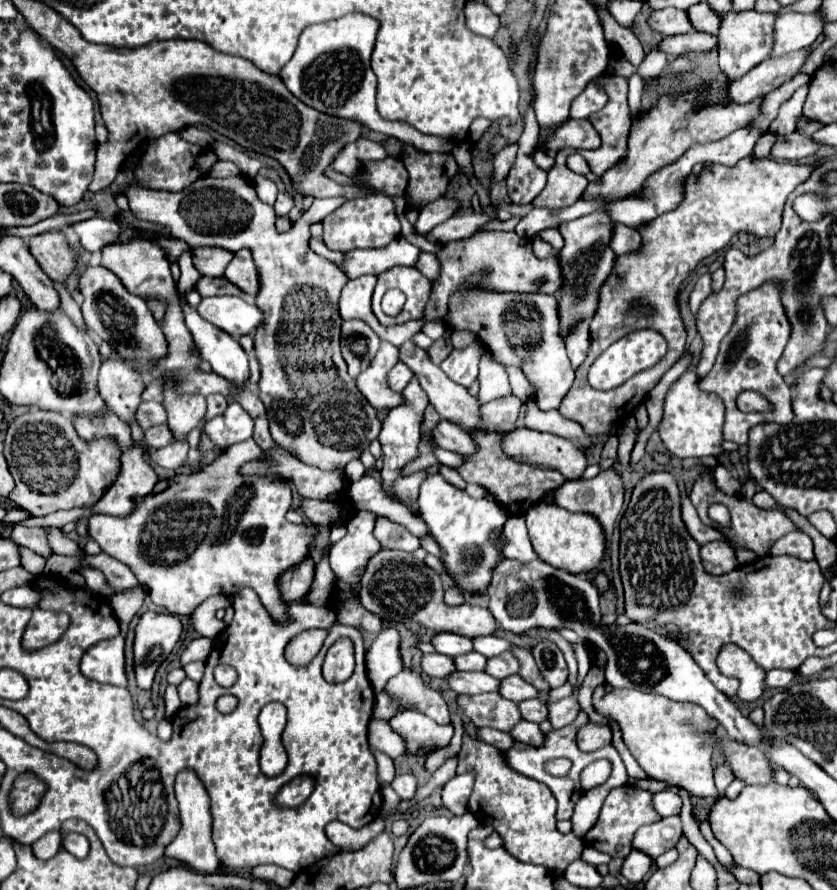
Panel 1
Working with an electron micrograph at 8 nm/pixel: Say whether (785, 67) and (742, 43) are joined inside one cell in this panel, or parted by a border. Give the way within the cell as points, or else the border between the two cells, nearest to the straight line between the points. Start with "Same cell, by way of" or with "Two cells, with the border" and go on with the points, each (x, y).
Two cells, with the border (727, 85), (747, 74), (752, 68), (758, 66), (761, 61), (770, 58)

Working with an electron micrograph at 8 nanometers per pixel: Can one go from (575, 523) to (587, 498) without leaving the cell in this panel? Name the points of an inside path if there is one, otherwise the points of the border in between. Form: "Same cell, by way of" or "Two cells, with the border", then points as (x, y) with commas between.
Two cells, with the border (552, 502), (565, 511), (588, 513), (598, 520), (605, 534), (605, 557)

